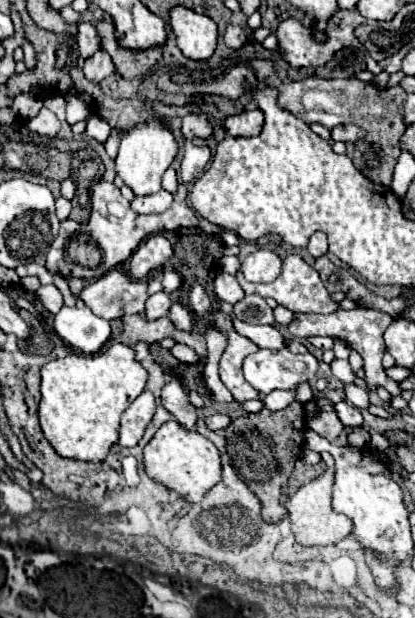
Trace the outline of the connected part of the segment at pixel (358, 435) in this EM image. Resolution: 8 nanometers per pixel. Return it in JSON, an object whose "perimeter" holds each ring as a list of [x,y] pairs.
{"perimeter":[[[354,428],[354,430],[348,434],[348,442],[350,442],[350,446],[364,448],[364,446],[370,442],[370,434],[368,434],[364,428]]]}

